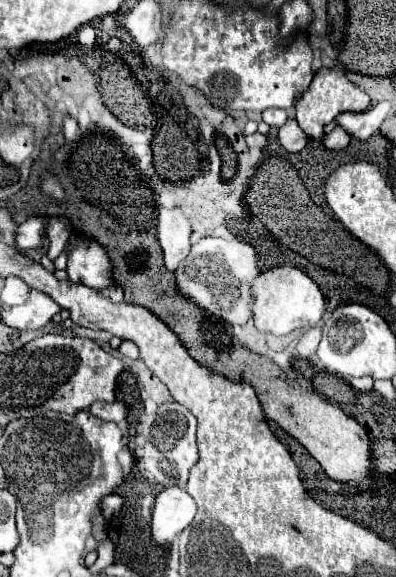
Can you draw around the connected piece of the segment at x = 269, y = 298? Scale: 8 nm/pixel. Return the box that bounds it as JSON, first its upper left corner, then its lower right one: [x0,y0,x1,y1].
[250,265,326,335]

